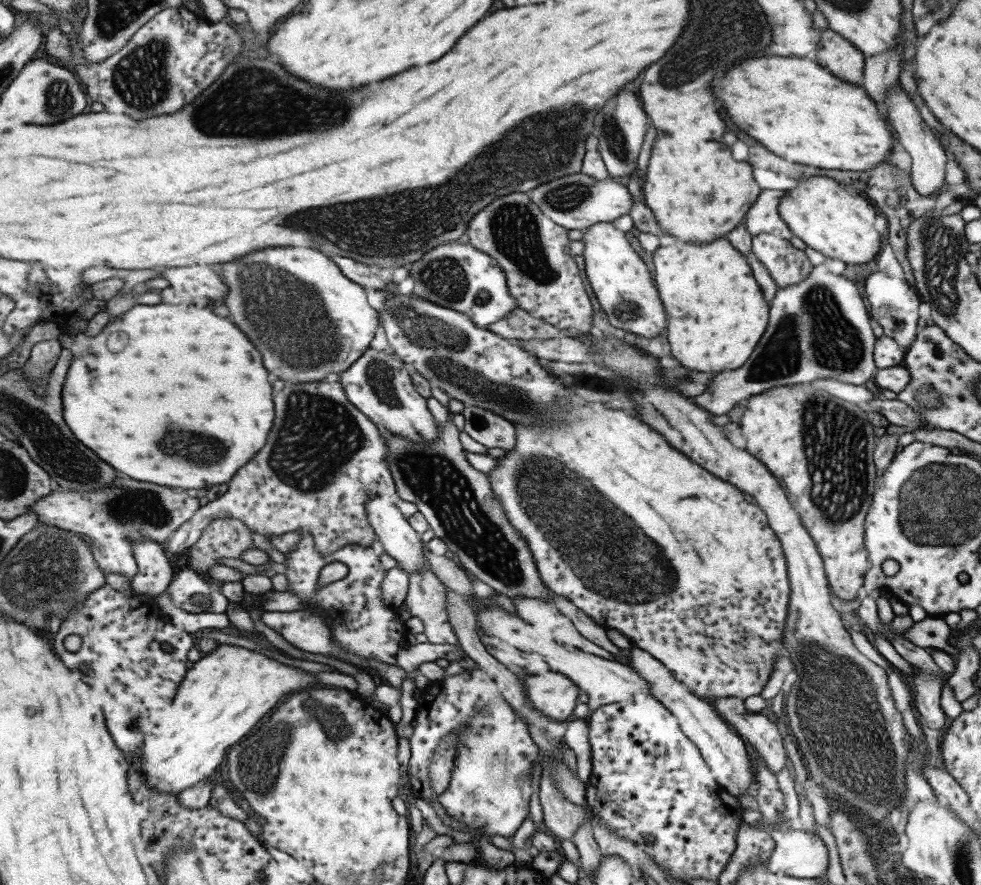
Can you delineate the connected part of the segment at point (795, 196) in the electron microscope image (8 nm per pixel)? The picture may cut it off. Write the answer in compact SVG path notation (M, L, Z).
M810 176L810 178L804 178L800 180L800 184L796 186L796 188L792 188L792 190L786 191L786 196L780 200L780 217L782 220L786 222L787 228L792 231L792 235L800 238L800 240L806 243L806 247L814 249L815 251L821 252L824 256L829 259L840 259L845 264L853 264L860 265L869 262L876 256L876 253L880 252L880 246L882 242L882 237L877 232L874 223L876 222L876 210L869 204L864 198L859 195L854 196L854 194L850 194L850 191L846 191L842 184L836 182L836 180L832 180L832 178L827 178L826 176Z

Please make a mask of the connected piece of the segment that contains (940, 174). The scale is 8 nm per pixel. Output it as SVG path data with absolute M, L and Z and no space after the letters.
M900 83L895 88L887 90L885 105L898 140L912 158L910 179L912 179L914 188L920 195L926 197L938 193L938 189L942 188L945 183L946 175L946 153L943 145L940 144L939 137L924 123L912 99L908 97L908 93L902 89Z

